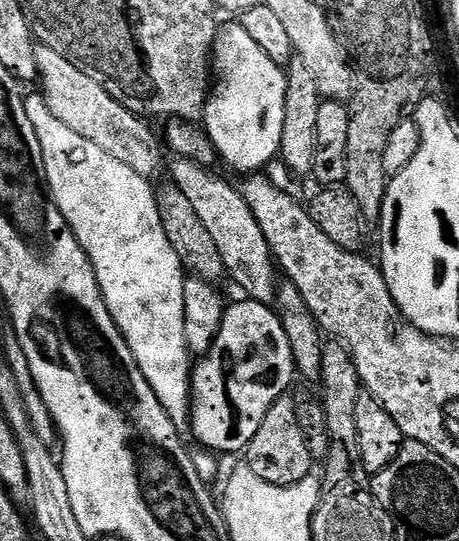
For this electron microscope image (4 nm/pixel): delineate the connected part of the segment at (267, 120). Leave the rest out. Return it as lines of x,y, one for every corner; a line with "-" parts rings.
223,22
214,38
212,52
212,86
210,98
206,101
204,112
204,130
215,152
230,167
241,173
258,173
279,158
284,137
284,115
286,113
286,80
287,72
256,41
252,41
241,22

